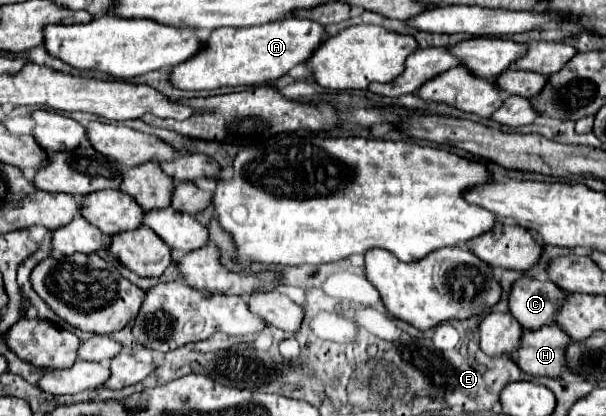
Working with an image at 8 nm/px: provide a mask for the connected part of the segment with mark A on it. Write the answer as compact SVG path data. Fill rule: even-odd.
M286 18L284 22L272 22L272 26L250 26L250 28L220 28L214 30L204 42L204 50L196 54L196 58L190 58L188 62L182 62L180 66L174 66L170 70L170 84L180 90L216 90L222 86L260 86L270 80L280 78L296 64L302 64L314 48L322 42L324 26L312 20L300 20L300 18Z

